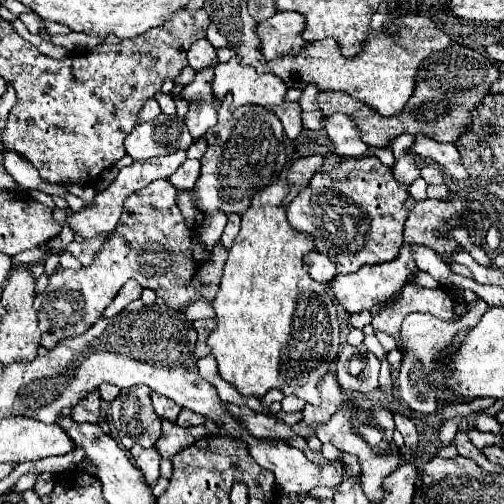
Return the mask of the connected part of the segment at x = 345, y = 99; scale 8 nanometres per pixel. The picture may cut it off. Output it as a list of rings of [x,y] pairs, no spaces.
[[[453,44],[447,50],[435,52],[423,60],[419,66],[415,92],[403,108],[403,114],[383,118],[379,112],[359,104],[359,100],[353,100],[353,96],[347,96],[345,92],[321,92],[319,104],[323,116],[331,116],[335,112],[347,114],[359,126],[361,138],[367,146],[387,148],[389,140],[401,134],[425,134],[439,142],[455,142],[465,128],[469,128],[477,104],[489,94],[489,84],[493,84],[499,76],[499,68],[489,58],[483,58],[483,52]]]

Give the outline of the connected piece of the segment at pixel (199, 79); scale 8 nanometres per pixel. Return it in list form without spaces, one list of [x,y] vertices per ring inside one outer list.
[[[209,66],[209,68],[195,74],[193,82],[183,88],[183,98],[189,100],[189,102],[205,100],[205,102],[217,104],[217,98],[215,98],[213,90],[211,90],[211,84],[213,84],[213,66]]]

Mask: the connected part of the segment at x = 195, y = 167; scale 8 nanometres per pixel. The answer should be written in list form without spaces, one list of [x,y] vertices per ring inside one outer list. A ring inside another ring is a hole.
[[[185,160],[179,166],[179,170],[169,178],[169,182],[175,188],[191,190],[197,184],[197,176],[199,176],[199,160]]]

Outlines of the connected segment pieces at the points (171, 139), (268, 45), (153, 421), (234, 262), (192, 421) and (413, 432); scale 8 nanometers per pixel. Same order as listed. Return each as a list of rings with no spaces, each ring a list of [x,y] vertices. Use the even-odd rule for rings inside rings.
[[[159,114],[155,120],[139,124],[125,138],[125,148],[133,160],[149,160],[175,150],[187,150],[191,142],[189,130],[181,118]]]
[[[277,10],[273,18],[259,22],[257,34],[263,42],[263,56],[275,58],[275,56],[285,56],[285,54],[297,54],[301,48],[305,48],[303,40],[303,30],[305,30],[305,18],[297,12],[281,12]]]
[[[133,386],[121,390],[111,402],[111,418],[119,442],[127,450],[133,444],[151,448],[161,436],[161,420],[151,406],[151,388]]]
[[[279,178],[255,196],[253,204],[241,216],[241,230],[227,254],[219,292],[213,300],[217,326],[207,344],[217,358],[219,376],[233,384],[243,396],[263,398],[271,388],[279,388],[285,396],[295,394],[305,402],[319,406],[317,382],[337,358],[341,346],[339,304],[329,284],[319,284],[309,276],[305,256],[315,252],[315,240],[307,236],[307,232],[299,232],[289,224],[287,208],[283,206],[287,188],[287,180]]]
[[[181,410],[179,418],[177,418],[177,424],[179,426],[197,426],[197,424],[203,424],[205,422],[205,416],[197,414],[197,412],[191,412],[191,410]]]
[[[393,414],[393,418],[395,418],[395,428],[403,434],[403,438],[405,438],[405,446],[407,448],[411,448],[411,450],[417,450],[417,444],[419,444],[419,432],[417,432],[417,426],[415,426],[415,422],[413,420],[409,420],[409,418],[405,418],[403,414]]]

